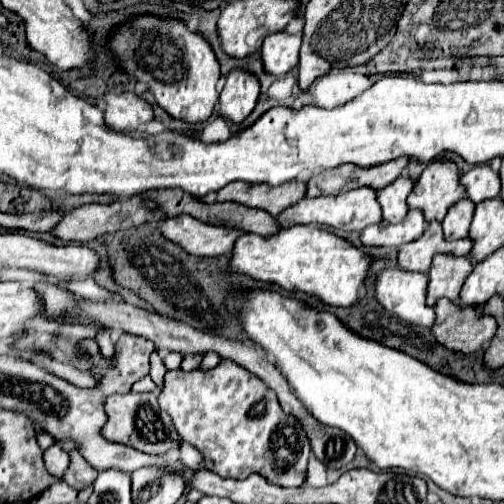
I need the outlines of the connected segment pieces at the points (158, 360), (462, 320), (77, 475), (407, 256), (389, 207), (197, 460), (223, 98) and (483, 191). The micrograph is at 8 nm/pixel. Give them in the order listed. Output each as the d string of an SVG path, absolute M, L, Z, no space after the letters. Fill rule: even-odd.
M154 350L154 354L150 356L150 378L158 384L158 388L162 388L162 378L166 374L166 366L164 366L164 360L162 360L162 354L158 350Z
M446 298L436 304L436 324L432 328L436 340L456 352L478 352L498 330L494 316L484 314L484 304L460 306Z
M74 450L70 452L70 458L72 458L72 464L70 464L70 472L64 474L64 482L74 490L84 490L92 486L98 476L98 470L92 468L86 460L82 460L82 456L78 456L78 452Z
M432 220L422 234L422 238L404 244L398 248L398 262L402 270L410 272L426 272L430 268L430 262L434 254L456 254L456 256L466 256L472 248L474 240L470 238L460 238L460 240L446 240L442 232L442 224L438 220Z
M398 178L390 186L378 190L378 202L382 206L382 218L396 224L408 214L408 194L414 188L414 180Z
M182 442L182 448L180 448L180 460L182 464L186 464L188 468L200 468L202 466L202 452L198 448L194 448L192 444L186 444Z
M234 68L220 92L220 114L226 120L242 122L256 106L260 96L260 80L250 70Z
M488 164L474 166L466 174L462 174L460 180L466 186L466 196L470 200L474 200L476 204L486 200L486 198L494 198L500 194L498 172L494 172Z

